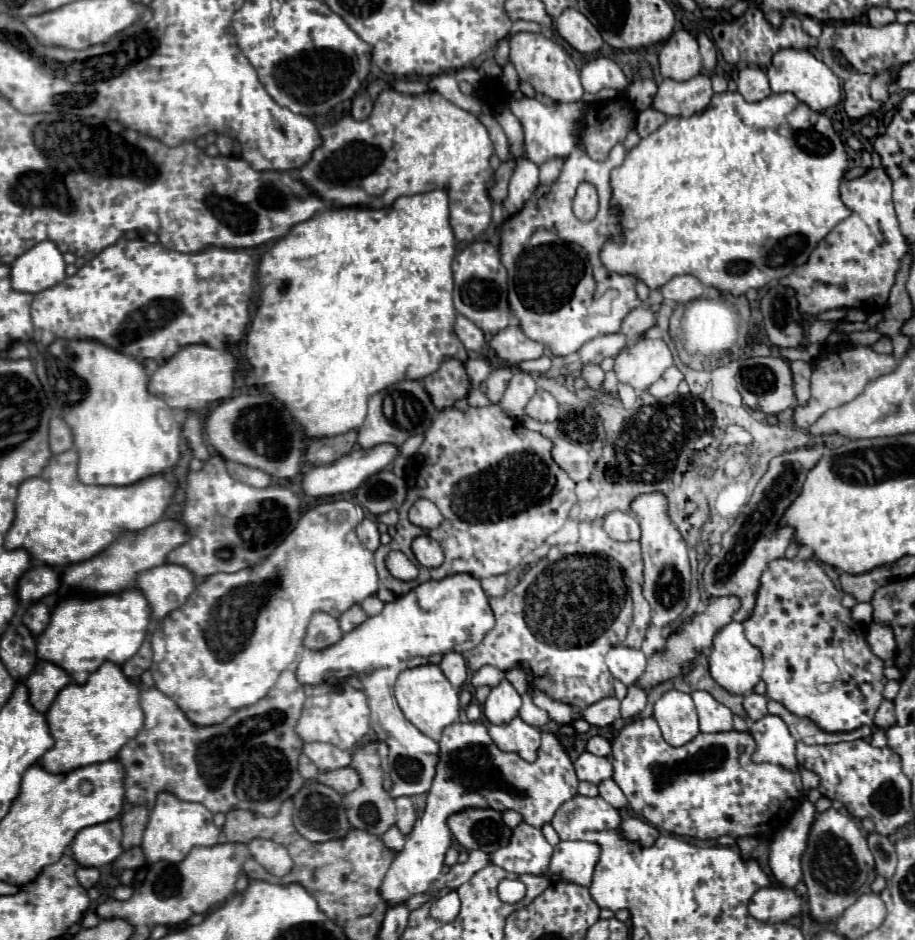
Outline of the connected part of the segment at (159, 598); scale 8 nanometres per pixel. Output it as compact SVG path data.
M172 563L142 571L136 577L136 589L148 599L152 621L160 621L176 607L182 607L196 585L196 577L188 569Z

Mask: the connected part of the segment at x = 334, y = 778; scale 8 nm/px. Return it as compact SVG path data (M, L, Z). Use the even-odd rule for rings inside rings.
M344 767L344 769L324 773L318 777L318 781L332 787L340 795L346 795L346 793L354 791L356 787L360 787L360 775L356 771L352 771L352 767Z

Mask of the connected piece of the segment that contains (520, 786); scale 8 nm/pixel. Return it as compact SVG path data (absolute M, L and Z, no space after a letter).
M482 721L448 725L440 739L440 761L432 789L428 791L426 811L422 819L416 821L412 833L406 835L404 849L396 853L380 885L380 897L388 907L406 903L408 897L424 893L428 885L440 877L444 855L452 843L452 835L446 825L446 819L452 813L468 807L490 807L494 811L514 809L528 825L542 829L544 823L552 821L556 809L576 793L578 777L574 773L574 765L556 735L542 733L538 759L534 763L526 763L516 753L502 753L492 743L488 727Z

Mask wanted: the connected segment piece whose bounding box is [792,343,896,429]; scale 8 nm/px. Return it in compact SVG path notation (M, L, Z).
M824 343L820 355L812 361L812 377L810 377L810 399L806 405L796 405L792 421L800 429L808 429L822 413L828 409L840 407L854 397L858 397L866 383L890 373L896 367L894 355L876 353L872 347L862 345L850 345L850 343Z

